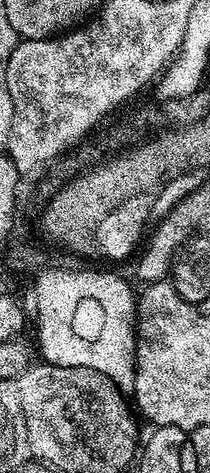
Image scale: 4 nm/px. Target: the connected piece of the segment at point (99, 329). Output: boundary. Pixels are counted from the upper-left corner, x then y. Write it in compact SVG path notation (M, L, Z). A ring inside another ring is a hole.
M48 266L36 280L36 340L43 363L67 368L89 368L115 382L121 390L131 389L136 380L137 293L112 272L91 272L88 268Z

